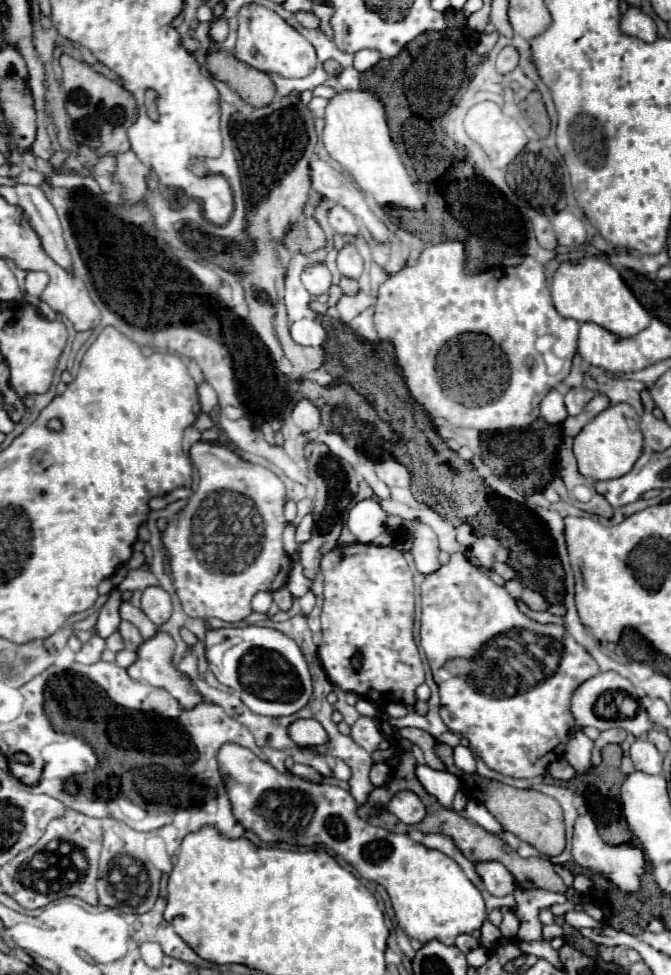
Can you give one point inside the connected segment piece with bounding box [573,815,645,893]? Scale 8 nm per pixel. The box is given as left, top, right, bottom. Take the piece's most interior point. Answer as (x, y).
(623, 865)

